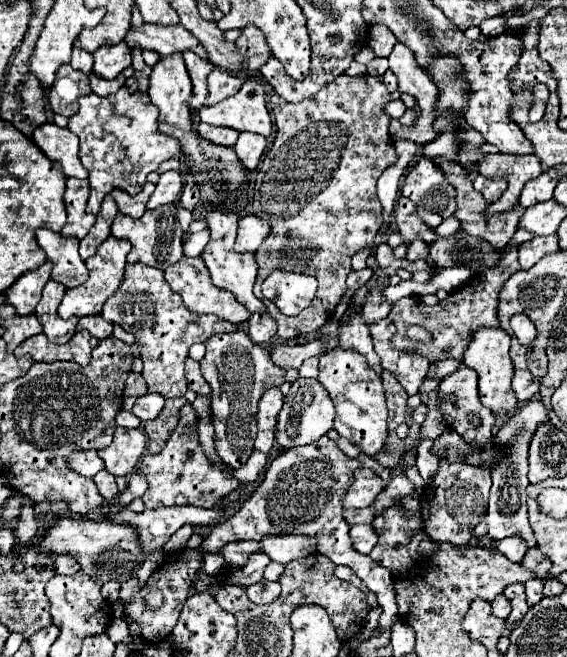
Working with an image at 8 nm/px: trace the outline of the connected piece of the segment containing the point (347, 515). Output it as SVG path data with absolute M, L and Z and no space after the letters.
M368 507L368 509L344 509L342 517L344 517L344 521L346 521L348 525L356 525L356 523L372 523L374 513L372 513L372 507Z

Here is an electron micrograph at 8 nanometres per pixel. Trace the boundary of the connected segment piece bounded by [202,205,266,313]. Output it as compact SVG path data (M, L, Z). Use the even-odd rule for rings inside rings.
M214 207L210 211L206 211L204 215L206 223L208 223L208 229L210 229L210 241L206 245L206 249L202 251L202 259L210 271L210 277L212 277L212 283L218 287L218 289L226 289L230 293L236 295L236 299L246 307L250 309L252 313L264 313L266 307L260 299L254 297L252 289L254 289L254 281L256 281L256 259L254 259L254 253L236 253L234 251L234 239L236 239L236 229L238 229L238 219L240 219L240 213L234 211L234 209L226 209L226 207Z

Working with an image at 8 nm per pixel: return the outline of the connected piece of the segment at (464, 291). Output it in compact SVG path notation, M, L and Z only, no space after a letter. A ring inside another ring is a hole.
M510 243L508 249L504 249L504 255L500 257L498 265L492 269L486 269L484 273L476 273L462 289L454 291L448 295L448 299L440 301L438 305L428 306L420 300L420 297L406 297L402 301L396 301L392 307L388 318L394 321L397 328L396 337L394 337L394 347L398 349L406 349L406 351L414 351L418 349L420 355L432 359L462 359L462 353L466 349L468 339L472 337L472 333L480 327L480 325L500 325L498 317L496 317L496 309L498 309L498 293L502 289L502 285L510 279L510 275L514 275L516 271L520 271L520 263L518 263L518 245ZM410 325L420 325L427 328L432 339L428 343L418 343L406 337L406 327Z

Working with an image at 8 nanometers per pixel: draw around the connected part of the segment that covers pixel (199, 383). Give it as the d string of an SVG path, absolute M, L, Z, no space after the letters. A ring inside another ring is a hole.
M188 357L188 361L186 361L186 381L188 381L188 387L190 387L192 391L196 391L198 395L210 397L210 387L208 387L208 383L204 381L204 377L202 377L202 373L200 373L200 363L192 361L190 357Z

